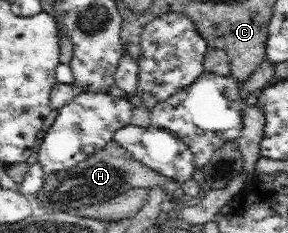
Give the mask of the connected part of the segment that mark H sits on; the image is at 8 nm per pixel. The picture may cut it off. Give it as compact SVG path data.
M110 140L102 150L88 156L78 166L46 175L42 188L38 190L35 196L42 201L44 206L54 209L56 213L64 213L77 210L82 206L107 203L118 194L124 194L132 188L148 189L150 186L152 188L163 186L166 192L172 192L180 184L178 184L178 181L168 178L146 166L143 162L136 160L133 154L127 152L120 143Z

